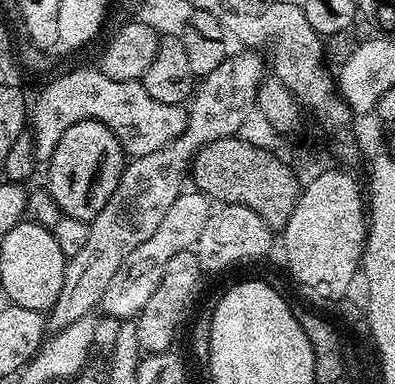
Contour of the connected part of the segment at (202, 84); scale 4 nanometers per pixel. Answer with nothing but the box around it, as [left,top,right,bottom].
[49,52,265,331]

